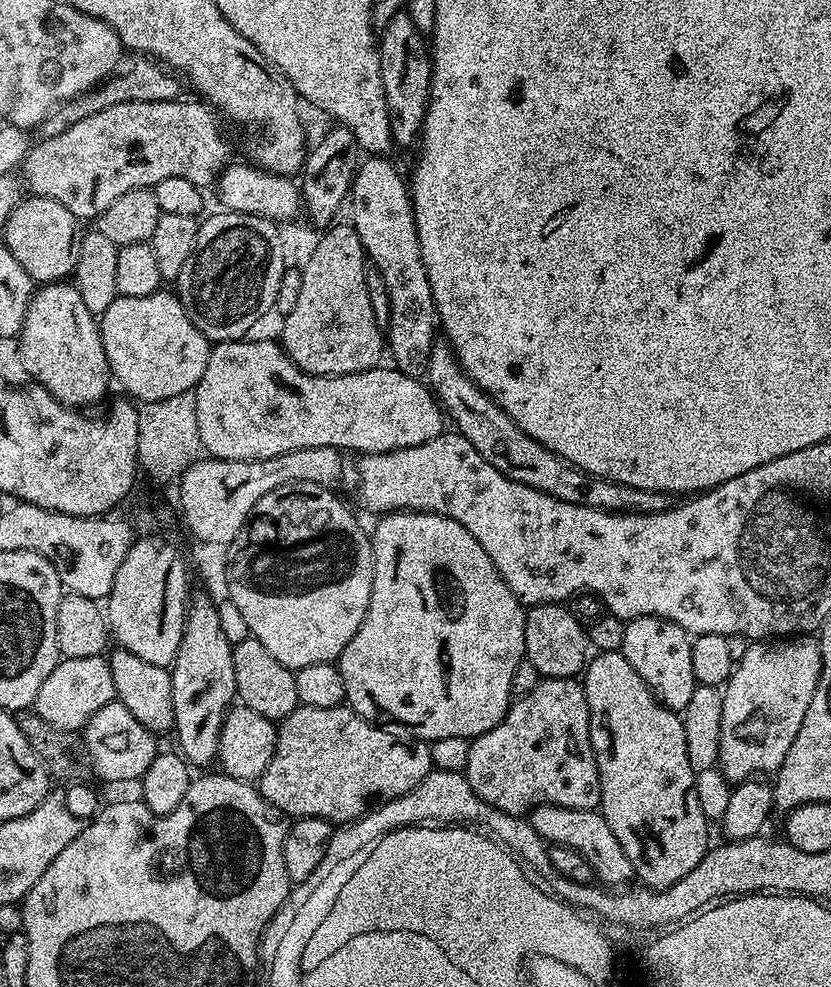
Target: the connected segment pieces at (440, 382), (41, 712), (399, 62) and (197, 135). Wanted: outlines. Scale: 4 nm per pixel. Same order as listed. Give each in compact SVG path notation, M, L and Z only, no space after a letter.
M437 342L432 346L428 359L427 383L430 385L437 401L442 405L459 432L464 435L506 478L514 482L522 482L522 486L530 486L534 490L542 490L542 494L550 494L550 498L558 498L562 502L574 502L574 506L590 506L607 512L637 512L638 514L654 514L672 507L674 500L669 493L642 490L634 486L626 486L622 482L607 480L601 476L592 476L583 472L578 466L563 460L558 454L546 450L530 434L526 434L498 406L498 402L483 392L474 381L464 373L456 361L452 345L447 342Z
M103 655L90 658L61 659L50 670L50 678L42 682L38 690L38 698L34 705L35 715L40 716L50 726L58 726L63 732L79 733L106 706L116 699L114 678L110 674L110 666Z
M407 11L394 14L379 33L380 69L382 90L386 90L386 106L390 118L392 139L397 145L408 148L417 143L424 129L424 115L428 109L428 95L432 81L432 57L425 37L410 22Z
M177 98L175 100L167 100L166 102L122 102L118 106L110 106L106 110L98 110L98 114L90 114L90 118L82 118L82 122L74 122L74 126L70 126L66 130L62 130L62 134L58 134L54 138L50 138L49 140L41 139L39 141L40 144L36 145L36 143L31 147L28 155L24 157L22 163L22 173L24 172L23 179L26 181L28 179L28 184L33 193L38 196L45 196L46 198L54 198L54 202L62 202L62 206L66 206L66 210L70 210L70 214L74 214L77 218L77 221L84 222L84 220L88 220L88 222L95 221L97 216L100 216L107 210L110 206L114 206L114 202L118 202L118 198L122 198L122 194L126 194L132 188L147 188L149 190L155 189L156 184L158 182L162 182L162 178L186 178L186 182L194 182L199 188L202 190L207 189L208 187L215 185L216 179L220 177L220 172L225 166L229 163L230 157L228 157L228 144L224 141L224 132L220 129L220 124L222 125L222 120L219 115L207 103L204 102L196 102L200 104L187 104L184 101L184 98Z

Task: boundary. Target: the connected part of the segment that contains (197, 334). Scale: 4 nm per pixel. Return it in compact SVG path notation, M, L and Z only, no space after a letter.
M161 290L154 294L146 294L146 298L117 295L116 300L110 302L110 306L98 320L100 340L106 350L109 373L114 377L115 383L117 380L129 392L125 393L141 405L191 393L202 378L202 373L206 371L206 362L212 353L208 337L203 336L198 326L192 324L179 295L169 292Z

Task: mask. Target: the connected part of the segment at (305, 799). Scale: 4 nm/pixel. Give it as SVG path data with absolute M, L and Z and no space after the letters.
M300 704L285 720L279 721L274 758L270 758L270 766L260 775L258 787L266 802L285 817L313 816L333 826L343 826L360 819L373 802L393 800L414 790L433 771L429 745L427 740L399 736L379 723L364 720L347 706L323 708Z

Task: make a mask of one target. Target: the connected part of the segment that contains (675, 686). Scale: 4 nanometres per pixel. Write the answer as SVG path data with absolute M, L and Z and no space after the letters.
M643 616L627 621L622 634L622 646L619 652L638 670L642 682L655 694L661 704L672 712L683 713L690 703L697 682L694 678L694 666L690 663L690 650L693 637L682 626L657 616Z

